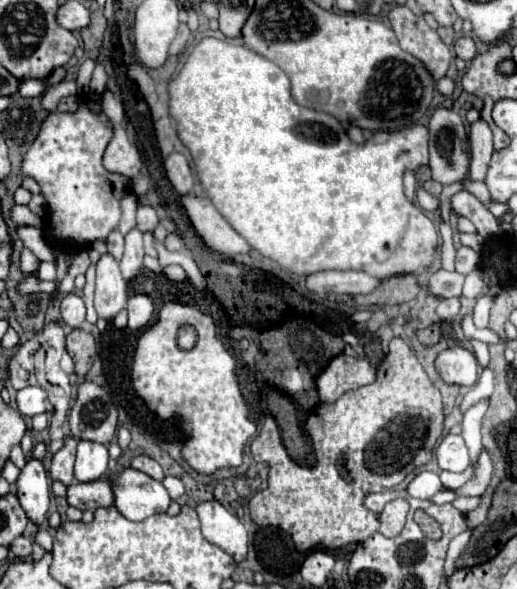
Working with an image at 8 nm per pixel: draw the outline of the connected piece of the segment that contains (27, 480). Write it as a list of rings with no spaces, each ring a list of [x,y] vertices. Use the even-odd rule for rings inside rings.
[[[31,457],[27,465],[21,469],[21,475],[17,479],[17,497],[31,521],[39,525],[47,517],[49,483],[41,459]]]

